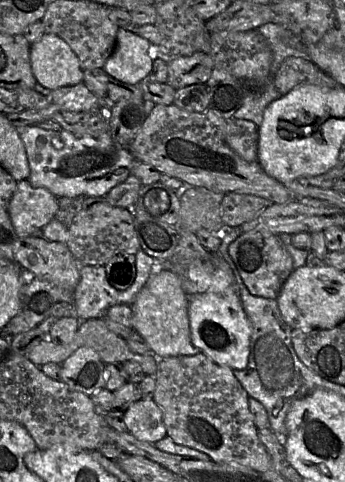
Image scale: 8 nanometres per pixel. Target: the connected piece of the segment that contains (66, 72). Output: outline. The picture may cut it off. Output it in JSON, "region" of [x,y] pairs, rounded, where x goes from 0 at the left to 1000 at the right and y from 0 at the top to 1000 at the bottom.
{"region":[[[130,68],[87,95],[87,129],[110,174],[157,187],[241,170],[241,145],[203,95],[174,77]]]}

